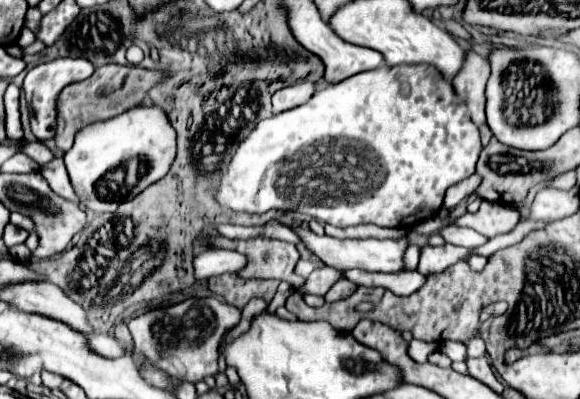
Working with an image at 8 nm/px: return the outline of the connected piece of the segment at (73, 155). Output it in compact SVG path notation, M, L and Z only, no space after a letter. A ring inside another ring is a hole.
M138 105L132 111L124 111L118 117L90 123L80 129L70 151L64 155L64 163L74 185L74 191L80 197L80 205L94 209L98 213L112 213L126 199L136 197L152 183L160 181L176 157L176 131L168 121L168 115L158 105ZM140 161L136 171L136 181L128 183L126 173L120 175L122 181L116 181L116 169L124 163ZM148 167L148 169L140 169Z

